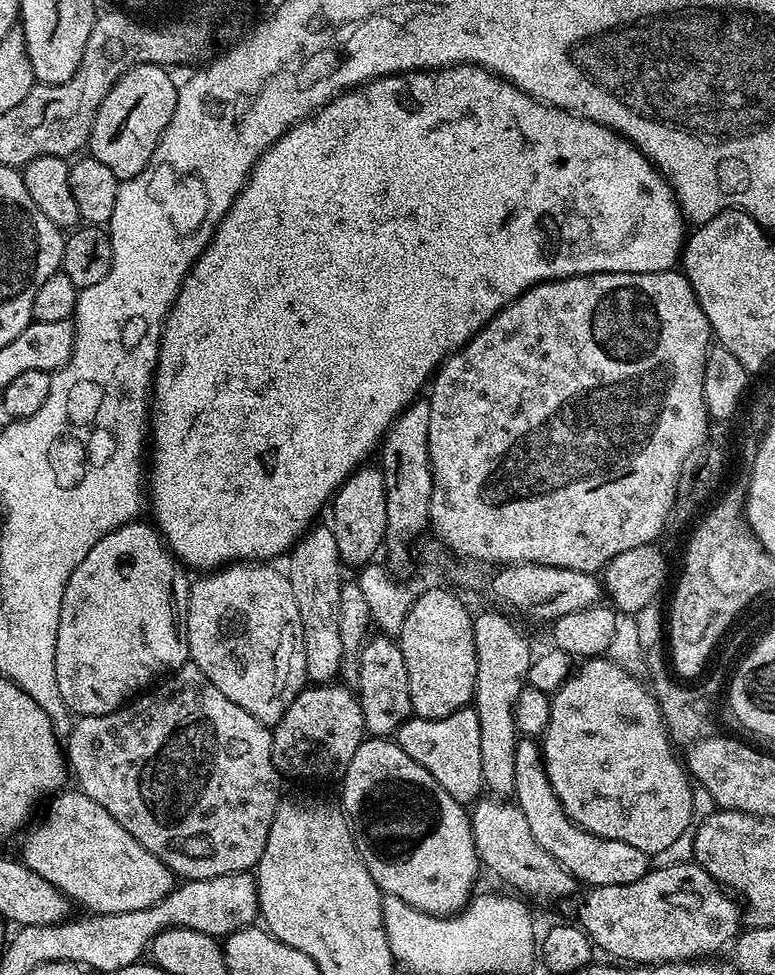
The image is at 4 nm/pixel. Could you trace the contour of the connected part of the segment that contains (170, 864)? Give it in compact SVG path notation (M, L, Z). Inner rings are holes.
M191 662L183 664L177 672L161 679L155 688L156 692L145 691L110 714L81 716L69 727L66 733L66 764L71 775L73 772L77 782L80 783L77 784L79 791L94 798L94 802L98 802L98 806L102 806L102 810L106 810L106 814L110 814L110 818L114 818L114 822L122 826L122 830L138 838L138 842L142 842L142 846L146 846L150 854L157 856L177 878L201 880L218 878L218 874L234 874L255 869L262 858L263 850L266 849L267 835L270 834L276 808L282 801L280 794L282 777L277 772L272 757L273 729L267 724L258 722L254 714L246 714L242 706L230 702L230 698L226 698L226 694L222 694L222 690L218 690L218 686L214 686L214 682L210 682L210 678L206 678L206 674L202 674L202 670L198 670L198 666Z

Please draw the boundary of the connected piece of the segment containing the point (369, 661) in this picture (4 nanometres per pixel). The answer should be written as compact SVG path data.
M369 635L364 641L364 648L360 651L358 667L360 667L358 695L367 735L372 738L391 737L413 715L410 678L406 678L406 662L402 658L399 643L391 636Z

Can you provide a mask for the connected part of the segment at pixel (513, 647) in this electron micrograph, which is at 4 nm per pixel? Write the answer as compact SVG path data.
M484 612L472 621L474 650L478 658L474 707L478 714L478 735L482 741L482 778L493 797L508 798L514 793L514 754L518 733L514 722L514 706L518 694L528 683L528 671L534 651L524 632L508 616L500 612Z

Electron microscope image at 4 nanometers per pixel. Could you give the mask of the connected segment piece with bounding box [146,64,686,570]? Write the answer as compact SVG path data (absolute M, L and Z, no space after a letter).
M453 64L453 65L451 65L451 66L449 66L449 67L446 67L446 68L437 68L437 69L435 69L435 70L429 70L429 71L426 71L426 72L397 72L397 73L396 73L396 75L394 75L394 76L379 76L379 78L378 78L378 79L376 79L376 80L369 80L369 81L368 81L368 83L366 83L366 84L360 84L360 85L359 85L359 86L358 86L358 87L357 87L357 88L349 88L349 89L347 89L347 90L345 90L345 91L343 91L343 92L341 92L341 93L340 93L340 95L339 95L339 96L335 96L335 97L334 97L334 99L333 99L333 100L331 100L331 102L330 102L330 103L328 103L328 104L327 104L327 105L326 105L326 106L322 106L322 107L321 107L321 108L319 108L319 110L317 110L317 111L316 111L316 113L315 113L315 114L313 114L313 116L308 116L308 117L306 117L306 119L304 119L304 120L300 120L300 121L299 121L299 122L298 122L298 123L296 123L296 124L293 124L293 125L292 125L292 127L291 127L291 128L289 128L289 129L288 129L288 132L287 132L287 133L286 133L286 134L282 134L282 138L278 138L278 142L274 142L274 146L273 146L273 147L272 147L272 148L268 148L268 149L267 149L267 150L266 150L266 151L265 151L265 152L263 152L263 153L262 153L262 154L261 154L261 156L260 156L260 157L259 157L259 158L258 158L258 159L257 159L257 160L256 160L256 164L255 164L255 165L254 165L254 167L253 167L253 168L252 168L252 173L250 173L250 175L248 175L248 182L247 182L247 184L245 184L245 186L244 186L244 188L243 188L243 190L241 190L241 192L240 192L240 193L239 193L239 194L238 194L238 195L237 195L237 196L236 196L236 200L235 200L235 201L234 201L234 203L232 203L232 205L231 205L231 206L230 206L230 210L229 210L229 211L228 211L228 212L227 212L227 213L226 213L226 215L224 215L224 217L223 217L223 218L222 218L222 222L221 222L221 223L220 223L220 225L218 225L218 226L217 226L217 228L216 228L216 233L214 233L214 234L213 234L213 235L212 235L212 241L210 241L210 242L209 242L209 243L208 243L208 244L207 244L207 245L206 245L206 247L205 247L205 248L204 248L204 253L202 253L202 254L201 254L201 256L200 256L200 257L198 257L198 259L197 259L197 260L196 260L196 263L195 263L195 264L193 264L193 265L192 265L192 269L190 269L190 271L188 271L188 277L186 277L186 279L184 279L184 281L183 281L183 282L182 282L182 286L181 286L181 287L180 287L180 293L179 293L179 294L178 294L178 295L176 295L176 300L175 300L175 301L174 301L174 303L172 303L172 306L171 306L171 308L169 308L169 309L168 309L168 317L166 317L166 319L165 319L165 320L164 320L164 329L163 329L163 330L162 330L162 334L161 334L161 335L160 335L160 353L159 353L159 354L158 354L158 358L157 358L157 359L156 359L156 371L155 371L155 373L154 373L154 387L153 387L153 389L152 389L152 391L151 391L151 393L150 393L150 452L151 452L151 448L152 448L152 464L151 464L151 460L150 460L150 467L149 467L149 468L148 468L148 469L147 469L147 472L146 472L146 500L147 500L147 503L148 503L148 504L149 504L149 505L150 505L150 508L151 508L151 504L152 504L152 516L153 516L153 518L152 518L152 517L151 517L151 519L152 519L152 520L153 520L153 521L154 521L154 527L155 527L155 529L156 529L156 531L157 531L157 532L159 532L159 533L160 533L160 535L161 535L161 536L163 536L163 537L164 537L164 542L165 542L165 544L167 544L167 545L168 545L168 550L169 550L169 552L171 552L171 553L172 553L172 555L173 555L173 556L175 556L175 557L176 557L176 559L177 559L177 560L179 560L179 561L180 561L180 563L181 563L181 565L184 565L184 566L187 566L187 567L188 567L188 568L189 568L189 569L192 569L192 568L204 568L204 569L200 569L200 570L215 570L215 569L218 569L218 568L223 568L223 567L225 567L225 566L227 566L227 565L229 565L229 564L234 564L234 563L237 563L237 562L272 562L272 561L275 561L275 559L274 559L274 558L275 558L275 556L280 556L280 555L281 555L281 556L280 556L280 557L283 557L283 556L284 556L284 555L285 555L285 553L287 553L287 552L288 552L288 551L289 551L289 549L291 549L291 547L292 547L292 545L293 545L293 544L295 544L295 543L296 543L296 541L297 541L297 540L299 540L299 539L300 539L300 537L301 537L301 536L303 536L303 535L304 535L304 533L305 533L305 532L307 532L307 531L308 531L308 529L309 529L309 528L311 528L311 527L313 527L313 524L314 524L314 521L315 521L315 520L312 520L312 519L314 519L314 518L315 518L315 516L316 516L316 515L318 515L318 514L319 514L319 512L320 512L320 511L322 511L322 510L323 510L323 508L324 508L324 511L325 511L325 508L326 508L326 505L327 505L327 504L328 504L328 503L329 503L329 501L331 501L331 499L332 499L332 497L333 497L333 496L335 496L335 494L336 494L336 492L337 492L337 490L339 490L339 488L340 488L340 487L341 487L341 486L342 486L342 485L344 485L344 480L345 480L345 479L346 479L346 477L348 477L348 476L350 476L350 475L352 475L352 473L353 473L353 472L355 472L355 471L356 471L356 469L357 469L357 468L359 468L359 467L361 467L361 465L363 465L363 464L364 464L364 463L365 463L365 461L367 461L367 460L364 460L364 459L366 459L366 458L367 458L367 456L368 456L368 455L370 455L370 454L371 454L371 452L372 452L372 455L373 455L373 453L375 453L375 452L376 452L376 451L377 451L377 448L378 448L378 445L379 445L379 444L380 444L380 443L381 443L381 441L383 441L383 438L384 438L384 434L385 434L385 432L387 432L387 430L388 430L388 428L389 428L389 426L390 426L390 425L391 425L391 424L392 424L392 423L394 423L394 421L396 421L396 419L398 419L398 417L400 417L400 414L401 414L401 412L403 412L403 411L404 411L404 409L405 409L405 408L407 408L407 407L408 407L408 405L409 405L409 404L411 404L411 403L413 403L413 401L415 401L415 400L416 400L416 399L417 399L417 397L419 397L419 396L420 396L420 395L421 395L421 393L423 393L423 392L424 392L424 391L425 391L425 388L426 388L426 385L427 385L427 384L428 384L428 383L429 383L429 381L431 381L431 379L432 379L432 377L433 377L433 375L434 375L434 373L435 373L435 371L436 371L436 369L437 369L437 368L439 368L439 367L440 367L440 365L441 365L441 364L443 364L443 363L444 363L444 361L445 361L445 360L447 360L447 359L448 359L448 357L449 357L449 356L451 356L451 355L452 355L452 353L453 353L453 352L457 352L457 350L459 350L459 348L463 348L463 347L464 347L464 345L465 345L465 344L467 344L467 343L468 343L468 339L469 339L469 338L470 338L470 337L471 337L471 336L473 336L473 335L474 335L474 334L478 334L478 333L479 333L479 332L480 332L480 331L481 331L481 330L483 330L483 329L484 329L484 327L486 327L486 325L487 325L487 324L488 324L488 323L490 323L490 321L492 321L492 320L493 320L493 319L494 319L494 318L495 318L495 317L496 317L496 315L497 315L497 314L498 314L498 313L499 313L499 312L501 312L501 310L503 310L503 308L505 308L505 307L506 307L506 306L507 306L507 304L509 304L509 303L510 303L510 302L514 302L514 301L515 301L515 300L516 300L516 299L518 299L518 297L520 297L520 296L521 296L521 294L522 294L522 293L523 293L523 292L525 292L525 291L526 291L526 290L530 290L530 289L531 289L531 288L532 288L532 287L533 287L533 286L535 286L535 285L536 285L536 284L544 284L544 283L546 283L546 282L547 282L547 280L565 280L565 279L566 279L566 278L570 278L570 277L571 277L571 276L585 276L585 275L586 275L586 274L598 274L598 273L599 273L599 272L671 272L671 271L673 271L673 269L675 269L675 268L676 268L676 267L677 267L677 264L678 264L678 261L679 261L679 260L680 260L680 259L681 259L681 256L682 256L682 253L683 253L683 250L684 250L684 241L685 241L685 239L686 239L686 231L685 231L685 232L684 232L684 224L685 224L685 225L686 225L686 217L685 217L685 215L684 215L684 213L683 213L683 212L681 212L681 210L680 210L680 204L679 204L679 203L678 203L678 202L677 202L677 200L676 200L676 195L675 195L675 194L674 194L674 193L672 193L672 188L671 188L671 186L670 186L670 185L668 185L668 182L667 182L667 180L665 180L665 179L664 179L664 177L663 177L663 176L661 176L661 175L660 175L660 172L659 172L659 170L657 170L657 169L656 169L656 168L655 168L655 166L654 166L654 165L652 165L652 163L651 163L651 162L649 162L649 160L648 160L648 157L647 157L647 156L644 156L644 155L643 155L643 154L642 154L642 153L641 153L641 152L639 152L639 150L637 150L637 149L636 149L636 145L635 145L635 144L631 144L631 143L630 143L630 142L629 142L629 140L628 140L628 139L627 139L627 138L626 138L626 137L625 137L625 136L620 136L620 135L618 135L618 134L617 134L617 133L616 133L616 131L614 131L614 130L613 130L613 129L612 129L612 128L607 128L607 127L606 127L606 126L602 126L602 125L601 125L601 124L599 124L599 123L598 123L598 122L594 122L594 121L593 121L593 120L587 120L587 119L586 119L586 117L584 117L584 116L575 116L575 114L573 114L573 112L567 112L567 111L566 111L566 110L562 110L562 109L561 109L561 108L551 108L551 107L550 107L550 106L549 106L549 105L548 105L548 104L543 104L543 103L542 103L542 102L541 102L541 101L540 101L540 100L534 100L534 99L532 99L532 97L531 97L531 96L527 96L527 94L526 94L526 93L525 93L525 92L523 92L523 91L522 91L522 90L518 90L518 86L514 86L514 85L513 85L513 84L511 84L511 82L510 82L510 81L508 81L508 80L501 80L501 79L500 79L500 77L498 77L498 76L496 76L496 75L495 75L495 74L493 74L493 72L487 72L487 71L486 71L486 70L485 70L485 69L484 69L484 68L479 68L479 66L478 66L478 65L477 65L477 64Z

